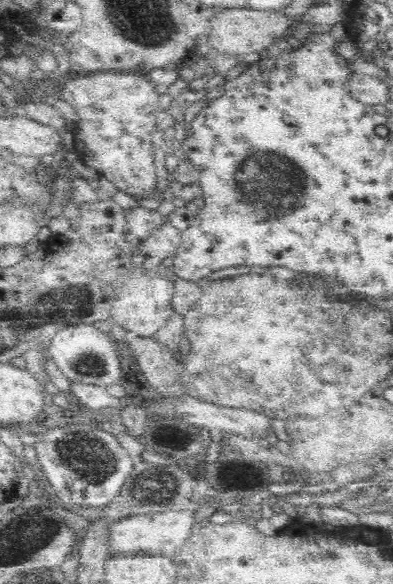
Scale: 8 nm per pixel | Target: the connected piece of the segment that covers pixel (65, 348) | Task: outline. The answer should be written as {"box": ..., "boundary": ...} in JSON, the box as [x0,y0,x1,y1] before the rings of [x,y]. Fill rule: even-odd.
{"box":[48,323,125,386],"boundary":[[[93,323],[68,325],[54,333],[48,348],[48,356],[56,361],[56,366],[71,383],[94,384],[96,386],[114,386],[119,384],[125,369],[114,351],[108,336],[94,327]]]}

